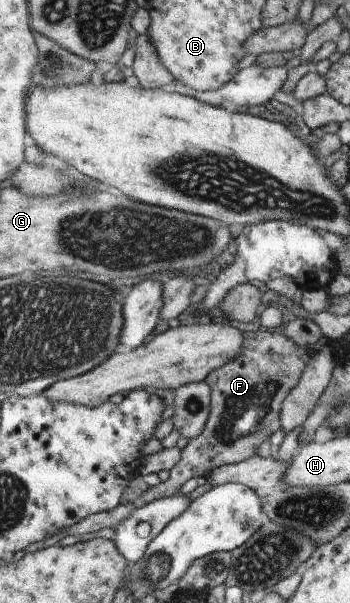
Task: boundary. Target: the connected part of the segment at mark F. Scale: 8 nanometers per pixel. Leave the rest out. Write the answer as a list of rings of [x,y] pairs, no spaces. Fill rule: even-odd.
[[[259,329],[257,332],[245,333],[245,351],[236,359],[228,362],[225,366],[214,370],[209,375],[207,382],[211,385],[211,416],[206,429],[197,438],[191,438],[180,449],[182,459],[169,469],[169,477],[166,481],[160,481],[158,485],[150,486],[134,505],[144,505],[150,502],[167,498],[177,494],[184,483],[188,483],[192,477],[207,477],[213,470],[226,464],[238,464],[256,455],[258,446],[266,437],[270,437],[280,427],[280,411],[284,400],[290,395],[301,380],[305,369],[308,367],[310,351],[304,346],[299,346],[282,331],[270,331]]]

